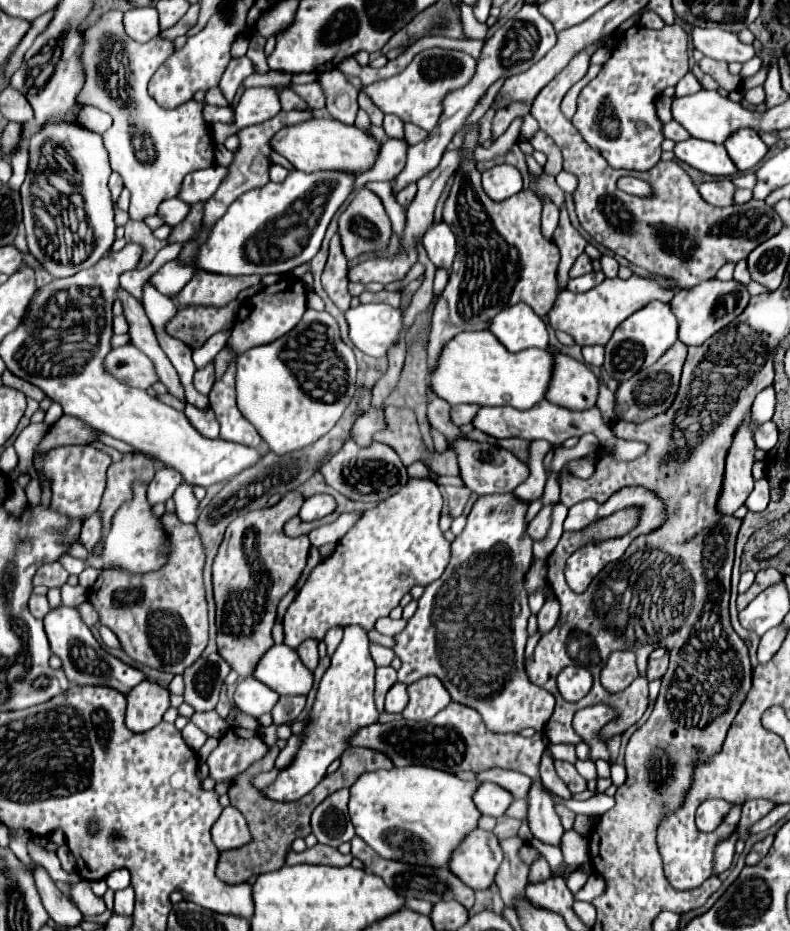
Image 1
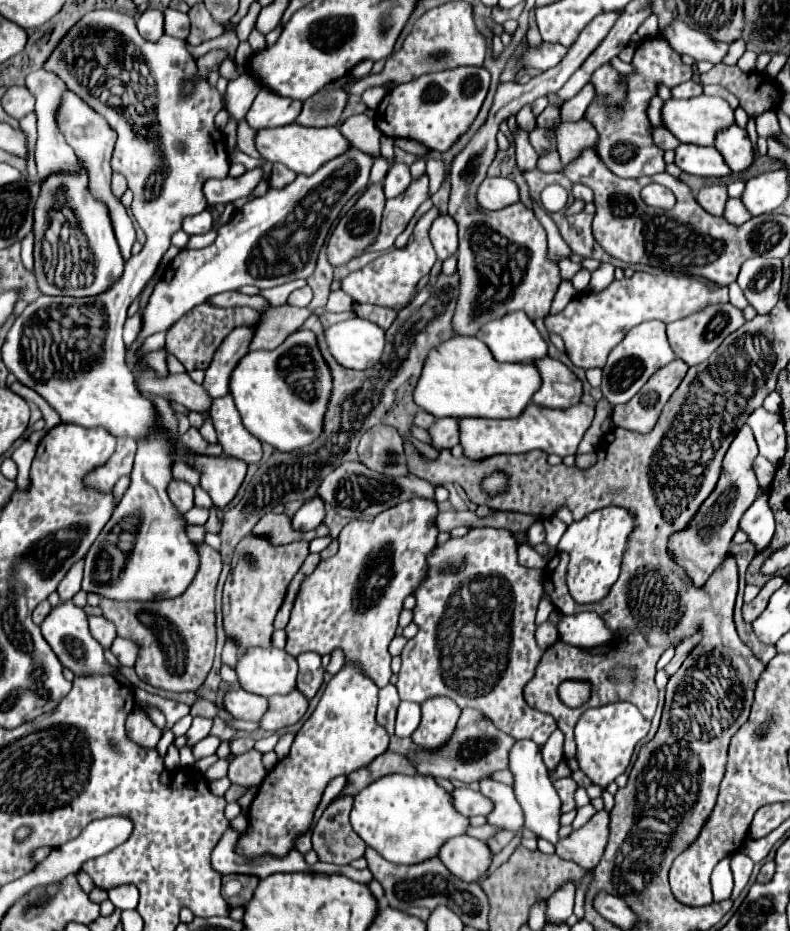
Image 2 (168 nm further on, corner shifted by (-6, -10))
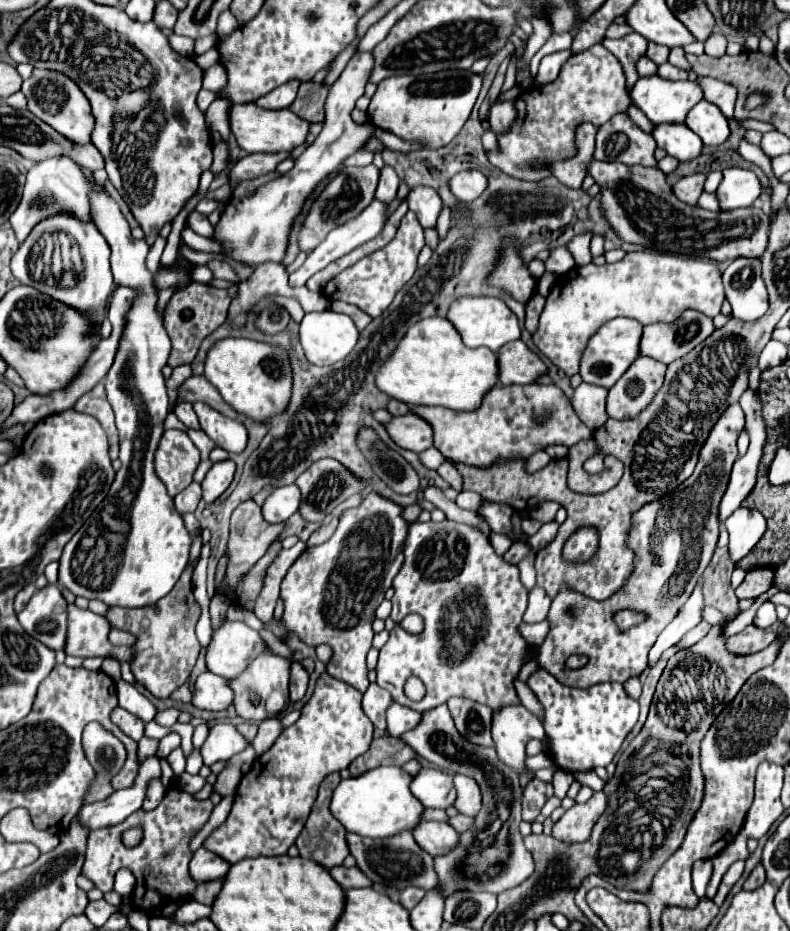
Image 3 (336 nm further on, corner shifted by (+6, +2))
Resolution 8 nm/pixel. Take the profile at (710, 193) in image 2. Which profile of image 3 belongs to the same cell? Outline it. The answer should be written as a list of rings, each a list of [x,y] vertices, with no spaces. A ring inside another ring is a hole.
[[[705,174],[683,176],[679,182],[673,184],[673,192],[681,202],[695,206],[699,200],[699,194],[703,192],[703,182],[705,182]]]

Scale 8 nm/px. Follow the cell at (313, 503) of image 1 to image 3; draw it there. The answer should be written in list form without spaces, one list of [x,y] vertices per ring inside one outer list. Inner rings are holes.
[[[283,486],[271,492],[271,496],[263,504],[263,518],[271,524],[289,520],[297,510],[301,502],[301,490],[299,486]]]

